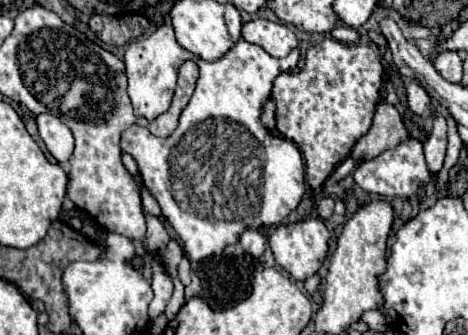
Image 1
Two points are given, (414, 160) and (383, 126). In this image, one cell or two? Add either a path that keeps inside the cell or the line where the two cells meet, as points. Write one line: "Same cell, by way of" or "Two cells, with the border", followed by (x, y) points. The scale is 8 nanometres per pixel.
Two cells, with the border (357, 164), (375, 159), (384, 151), (393, 149), (396, 145), (400, 145), (400, 143), (404, 143), (404, 141), (410, 138)

